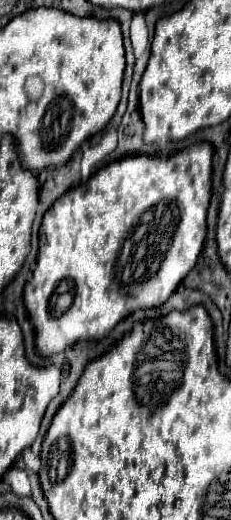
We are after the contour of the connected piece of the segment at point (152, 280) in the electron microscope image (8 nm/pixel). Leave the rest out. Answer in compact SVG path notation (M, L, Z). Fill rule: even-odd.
M210 143L192 145L166 159L132 155L98 169L86 183L66 191L44 213L36 269L24 285L24 305L36 331L38 355L52 357L78 341L98 341L136 309L152 309L168 301L178 283L196 265L206 239L210 175Z

